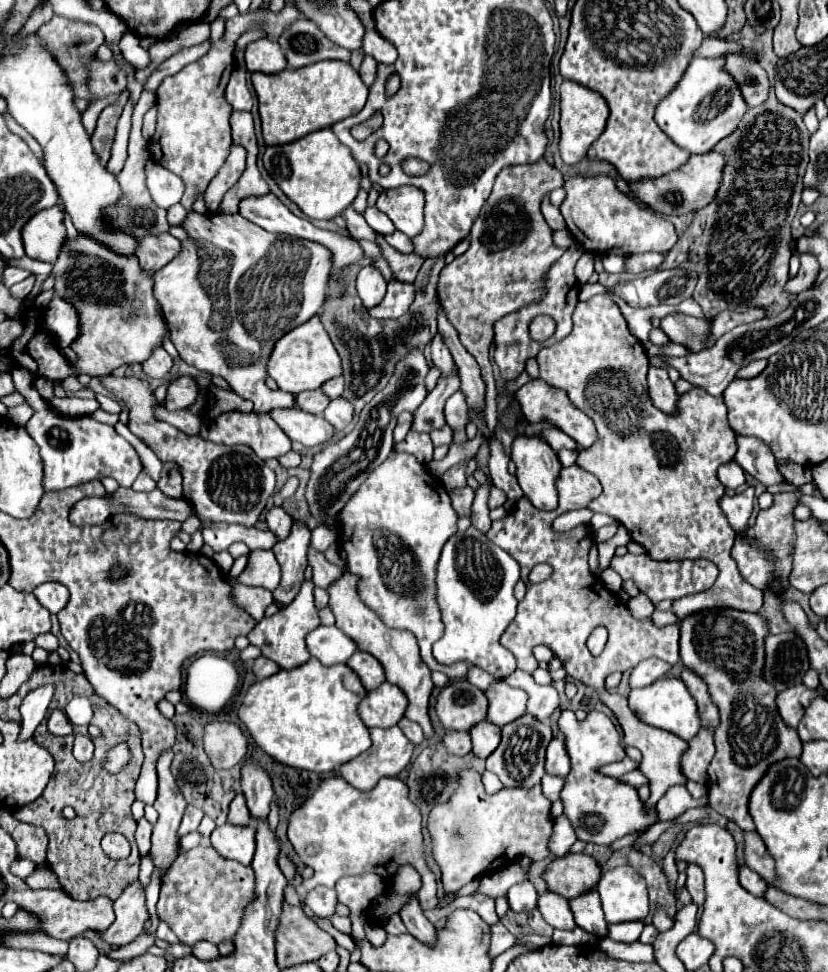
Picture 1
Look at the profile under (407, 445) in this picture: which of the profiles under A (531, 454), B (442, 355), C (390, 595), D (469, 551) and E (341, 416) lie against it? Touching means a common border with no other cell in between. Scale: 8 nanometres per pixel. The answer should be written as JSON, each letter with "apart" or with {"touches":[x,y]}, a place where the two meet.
{"A":"apart","B":"apart","C":{"touches":[412,455]},"D":"apart","E":"apart"}

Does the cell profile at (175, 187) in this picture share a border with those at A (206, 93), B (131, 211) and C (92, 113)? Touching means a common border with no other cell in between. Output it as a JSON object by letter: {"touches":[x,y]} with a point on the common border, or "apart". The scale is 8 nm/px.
{"A":{"touches":[172,173]},"B":{"touches":[148,188]},"C":"apart"}

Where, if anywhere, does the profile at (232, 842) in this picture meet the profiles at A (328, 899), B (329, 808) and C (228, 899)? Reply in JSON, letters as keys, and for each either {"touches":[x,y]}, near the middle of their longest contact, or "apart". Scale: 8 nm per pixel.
{"A":"apart","B":"apart","C":{"touches":[227,858]}}

